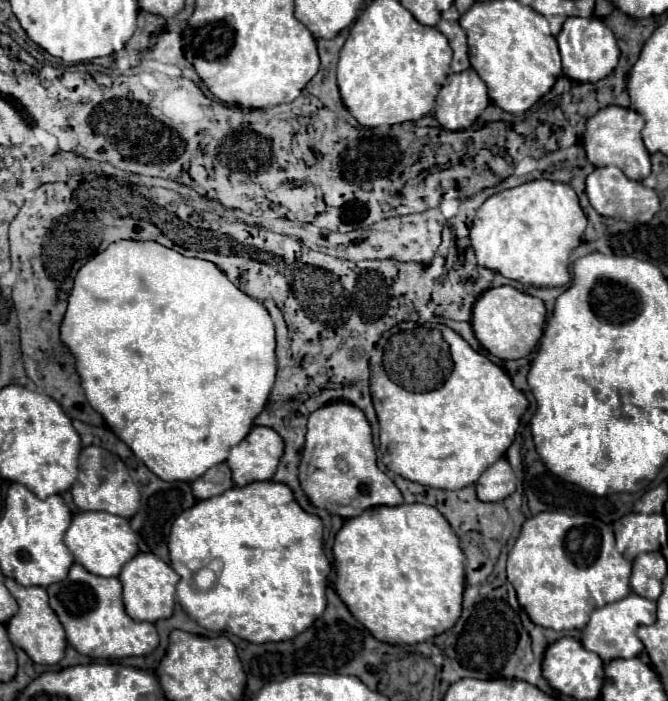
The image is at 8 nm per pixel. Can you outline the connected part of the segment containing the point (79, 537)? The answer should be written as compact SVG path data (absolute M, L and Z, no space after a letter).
M77 512L65 534L65 544L75 556L75 562L97 576L117 576L123 564L139 552L137 534L133 534L129 520L109 512Z

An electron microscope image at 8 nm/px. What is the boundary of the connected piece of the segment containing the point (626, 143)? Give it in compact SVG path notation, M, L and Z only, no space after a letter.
M607 106L587 120L587 130L583 134L583 146L587 158L593 166L617 166L629 180L643 180L651 174L649 152L641 140L641 130L645 120L631 108Z

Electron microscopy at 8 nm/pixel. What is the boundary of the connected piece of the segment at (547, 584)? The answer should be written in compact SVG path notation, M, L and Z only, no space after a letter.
M562 510L544 511L523 522L521 532L507 558L507 580L517 590L519 604L525 608L535 624L557 632L583 630L589 622L589 614L593 612L593 608L601 608L609 602L625 598L631 592L629 576L631 562L617 552L611 526L607 526L599 518L591 518L581 513L569 516Z

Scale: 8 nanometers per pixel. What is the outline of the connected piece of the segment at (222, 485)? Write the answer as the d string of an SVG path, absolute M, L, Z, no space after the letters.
M223 462L223 464L209 468L201 478L197 478L193 482L193 496L197 500L205 500L205 498L211 498L211 496L217 496L217 494L229 490L231 486L233 486L231 470Z

